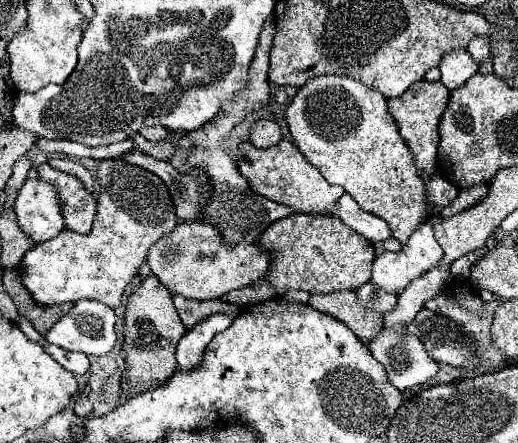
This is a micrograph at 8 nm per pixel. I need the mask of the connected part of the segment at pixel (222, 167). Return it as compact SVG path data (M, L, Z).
M268 19L264 23L262 33L260 33L260 41L258 41L258 47L256 47L256 55L254 55L254 61L250 65L248 87L242 89L232 103L224 105L222 111L220 111L220 115L212 123L208 123L206 127L202 127L202 129L192 131L192 133L186 135L186 137L192 139L192 145L194 145L192 147L192 153L186 159L186 163L192 169L202 169L206 173L210 185L212 185L212 189L210 189L210 201L204 205L202 217L208 219L212 225L216 225L216 229L220 231L224 243L228 243L228 245L236 245L240 241L256 243L258 237L264 233L264 229L270 223L274 223L276 219L282 219L282 217L288 217L288 215L294 213L290 207L280 205L280 203L274 203L274 201L270 201L270 199L254 193L250 189L248 181L240 175L236 161L224 149L224 137L232 131L232 127L238 125L250 111L268 105L270 91L268 91L266 77L268 77L268 53L270 53L270 47L272 47L274 31L276 31L274 29L274 23L272 23L272 19Z

